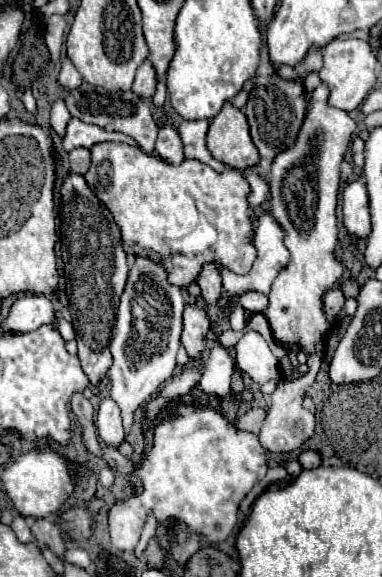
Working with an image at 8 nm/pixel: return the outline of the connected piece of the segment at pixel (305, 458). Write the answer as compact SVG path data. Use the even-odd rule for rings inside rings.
M305 450L299 454L299 464L303 468L317 468L321 466L321 456L315 450Z

